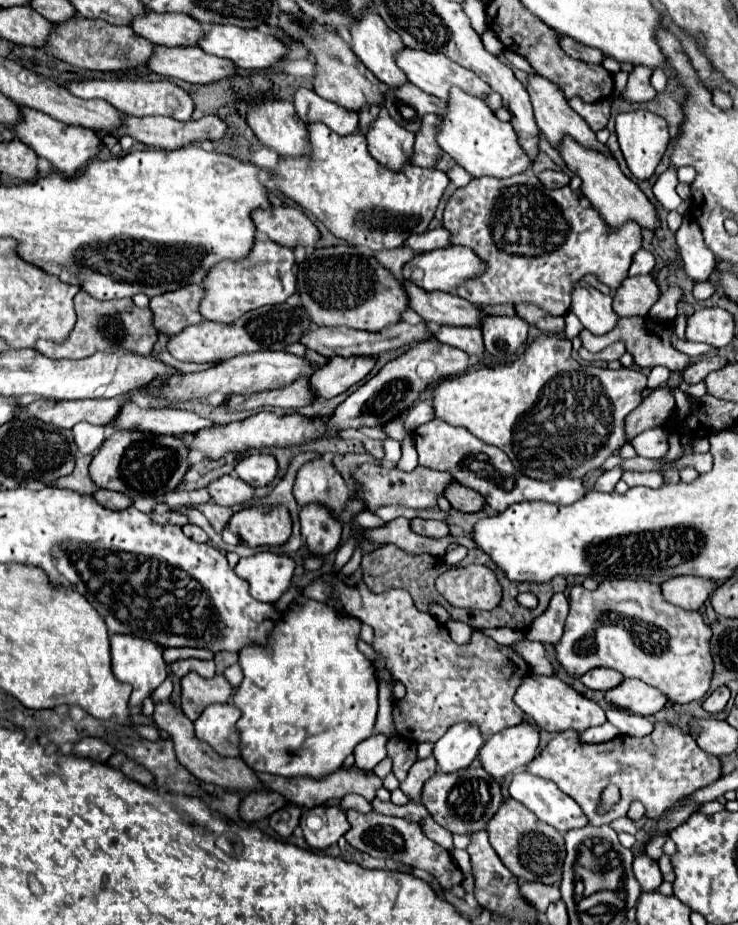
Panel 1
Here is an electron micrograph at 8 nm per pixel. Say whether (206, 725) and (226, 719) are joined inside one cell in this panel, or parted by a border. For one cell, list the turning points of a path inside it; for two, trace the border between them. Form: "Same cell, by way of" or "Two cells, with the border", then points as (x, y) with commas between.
Same cell, by way of (217, 722)

